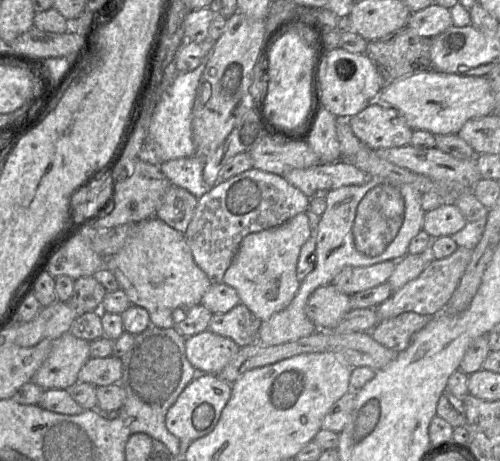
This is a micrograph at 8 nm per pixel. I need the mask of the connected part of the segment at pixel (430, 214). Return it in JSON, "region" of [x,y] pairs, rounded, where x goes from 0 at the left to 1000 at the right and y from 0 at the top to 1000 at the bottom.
{"region":[[[886,438],[876,451],[854,458],[848,466],[846,499],[862,516],[904,512],[920,501],[934,479],[906,438]]]}

